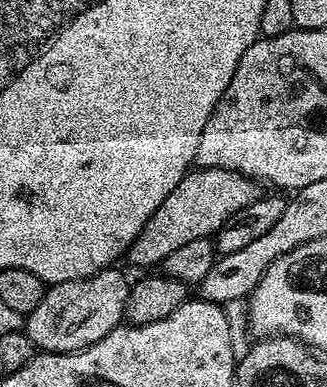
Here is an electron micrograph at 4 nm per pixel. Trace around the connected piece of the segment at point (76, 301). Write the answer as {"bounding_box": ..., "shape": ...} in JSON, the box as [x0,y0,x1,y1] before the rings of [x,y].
{"bounding_box":[22,268,129,354],"shape":[[[116,268],[99,270],[92,278],[53,282],[47,287],[38,308],[26,315],[22,329],[28,335],[33,347],[45,354],[69,354],[75,350],[85,350],[98,340],[102,340],[110,331],[124,322],[124,309],[128,299],[129,279],[124,279]]]}

